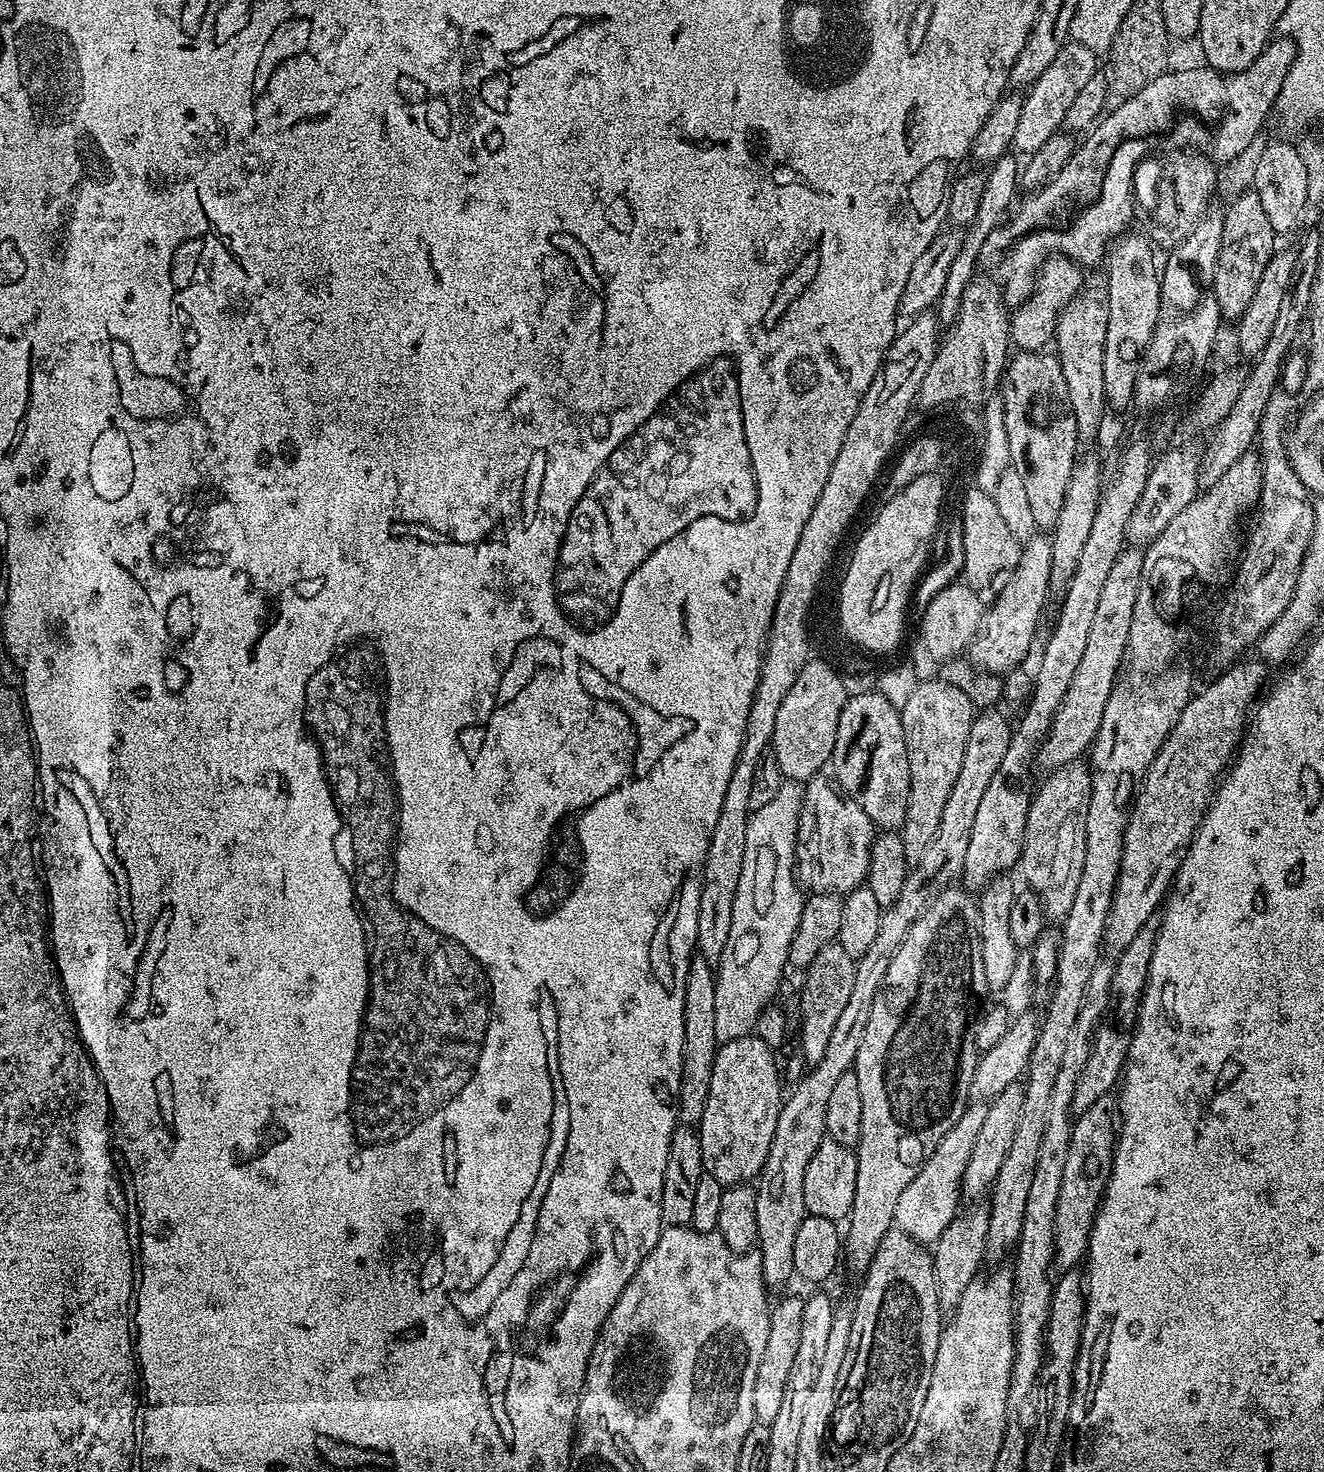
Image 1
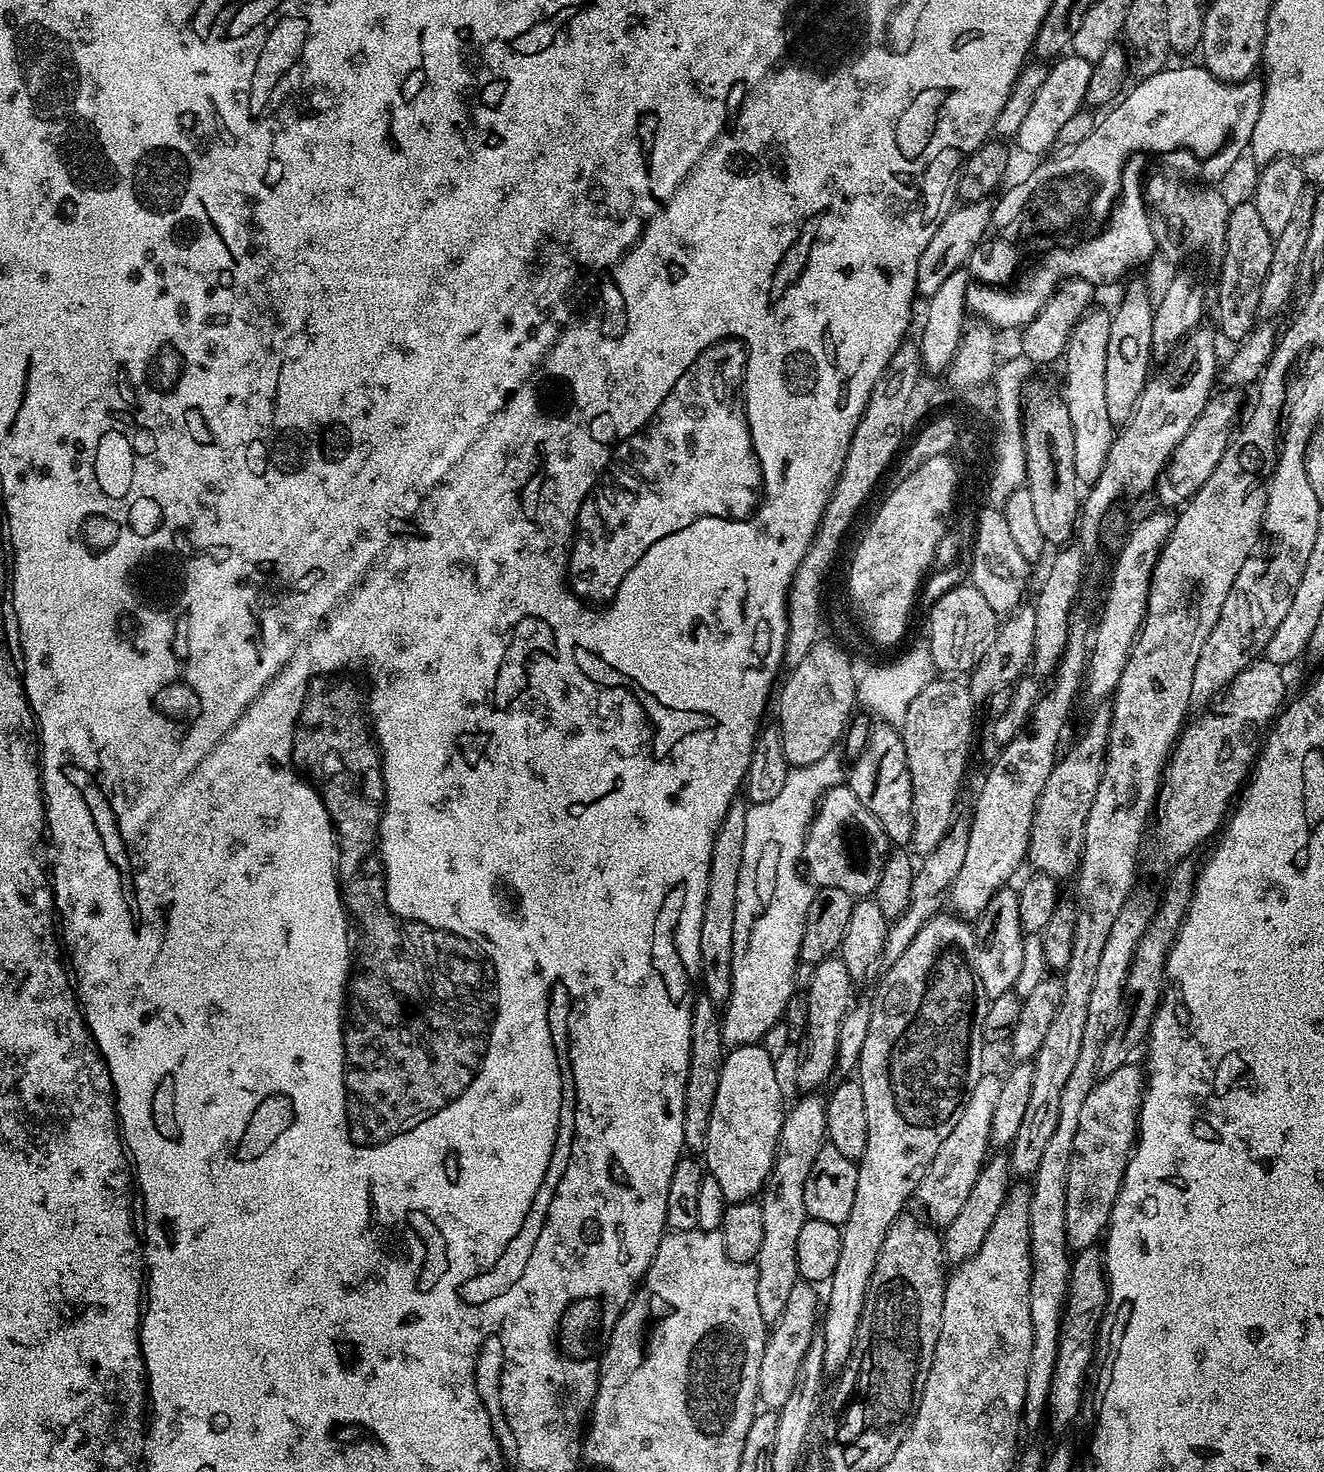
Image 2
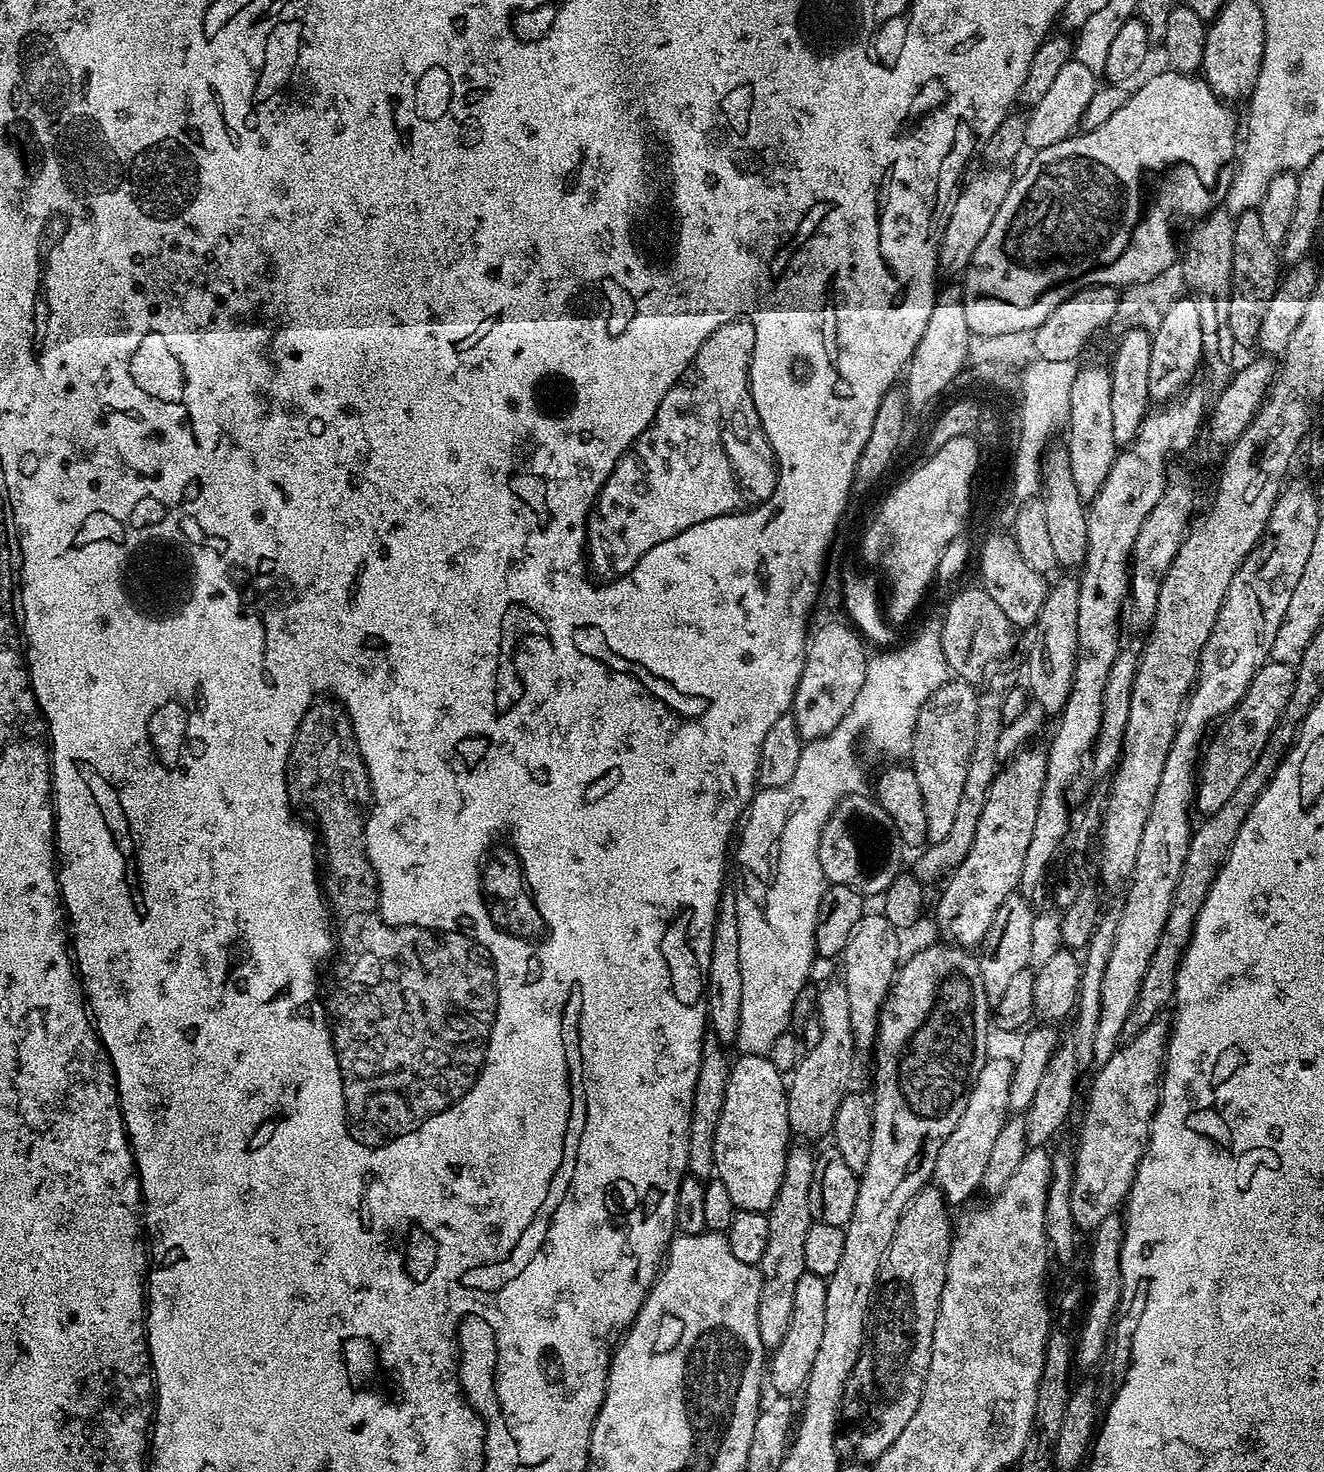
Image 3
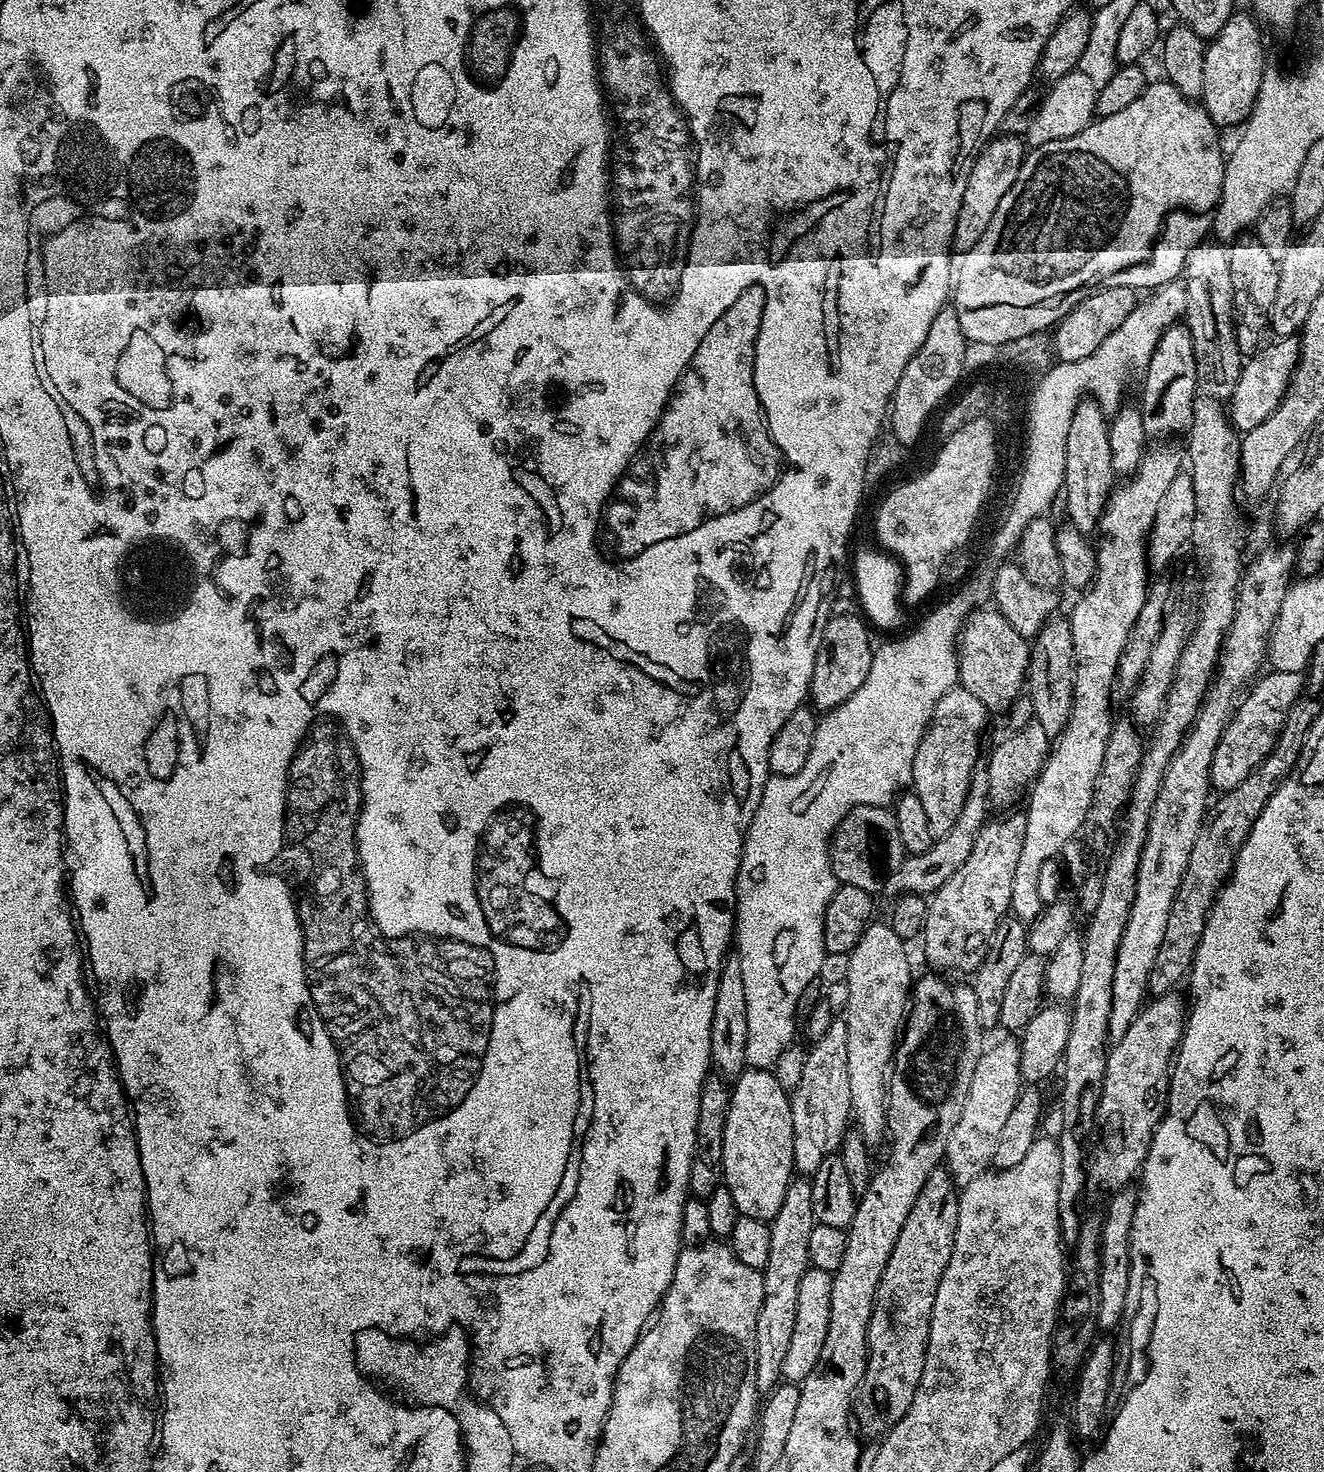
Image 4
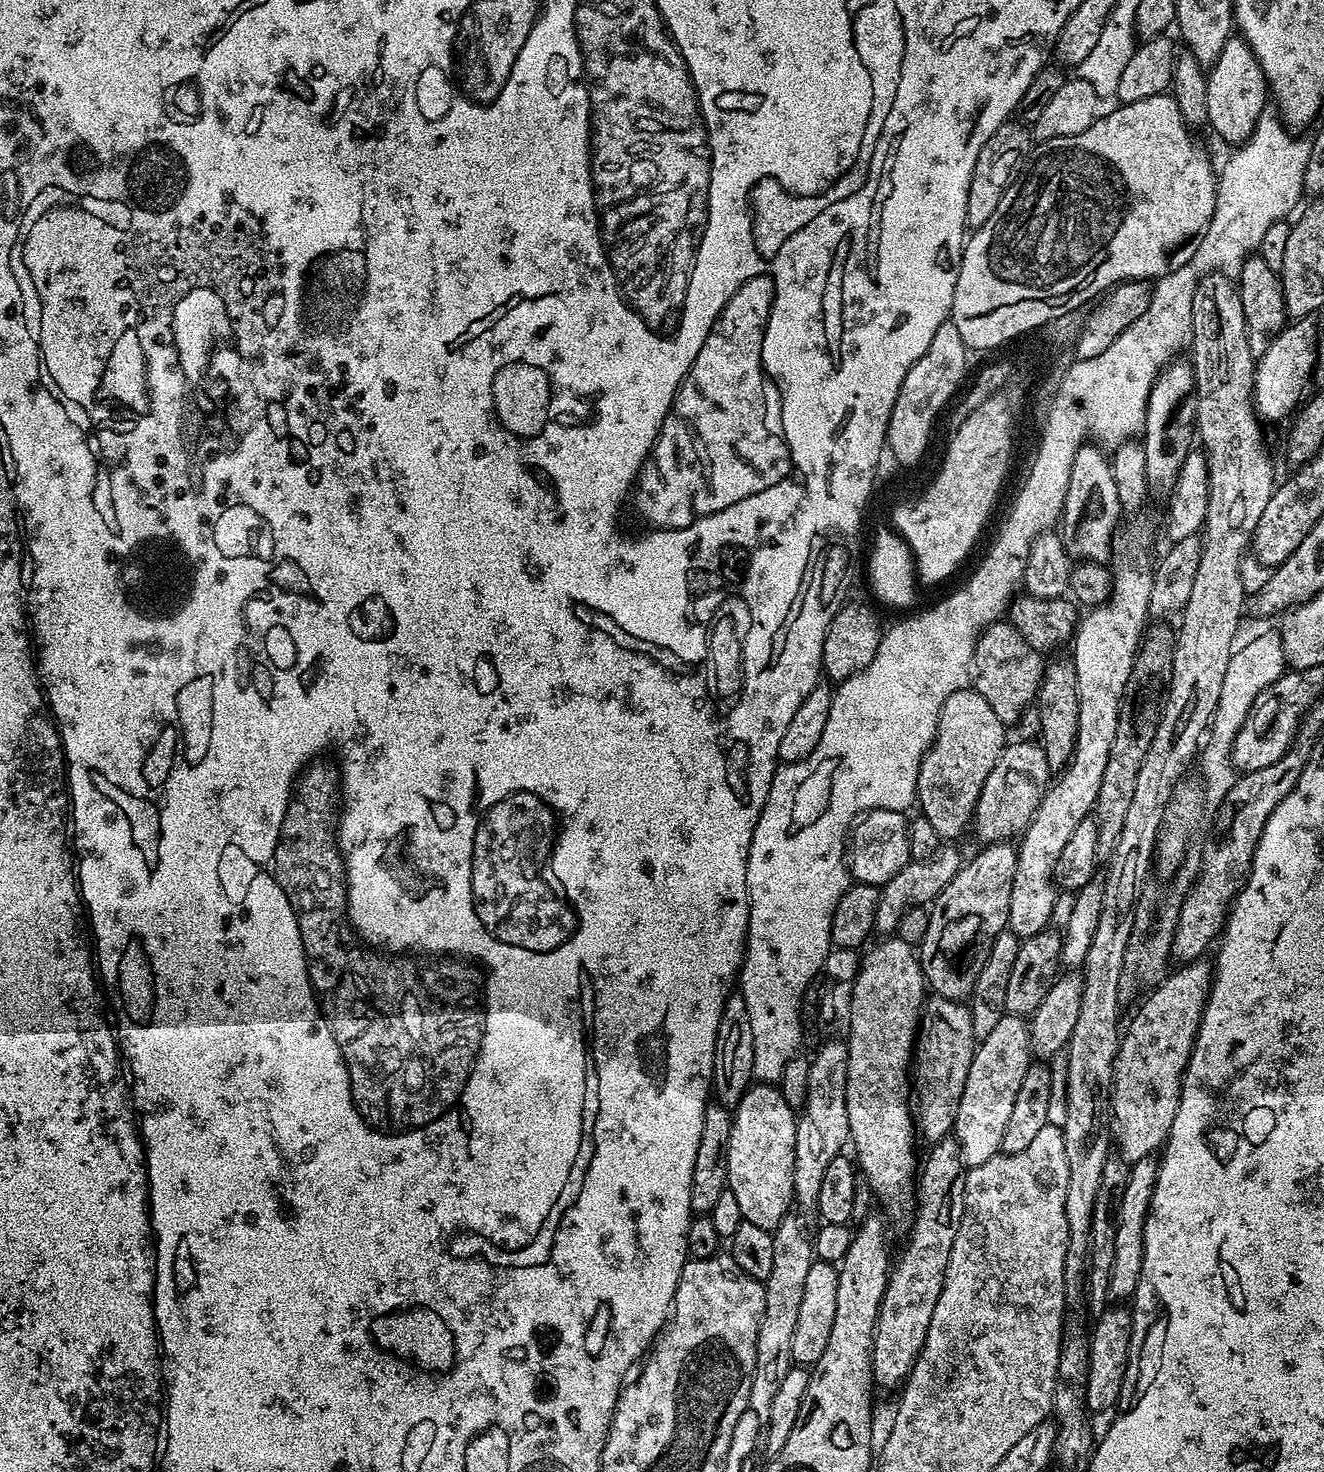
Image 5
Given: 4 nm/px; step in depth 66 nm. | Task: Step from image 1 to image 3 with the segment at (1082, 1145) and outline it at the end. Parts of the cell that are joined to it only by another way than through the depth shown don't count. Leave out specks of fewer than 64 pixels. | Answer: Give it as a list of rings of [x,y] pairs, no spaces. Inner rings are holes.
[[[1151,1020],[1137,1036],[1116,1049],[1110,1062],[1095,1069],[1084,1121],[1080,1124],[1080,1141],[1074,1151],[1070,1214],[1074,1214],[1077,1229],[1095,1230],[1098,1222],[1110,1218],[1128,1199],[1132,1179],[1148,1144],[1156,1107],[1160,1105],[1160,1082],[1170,1031],[1162,1021]]]

